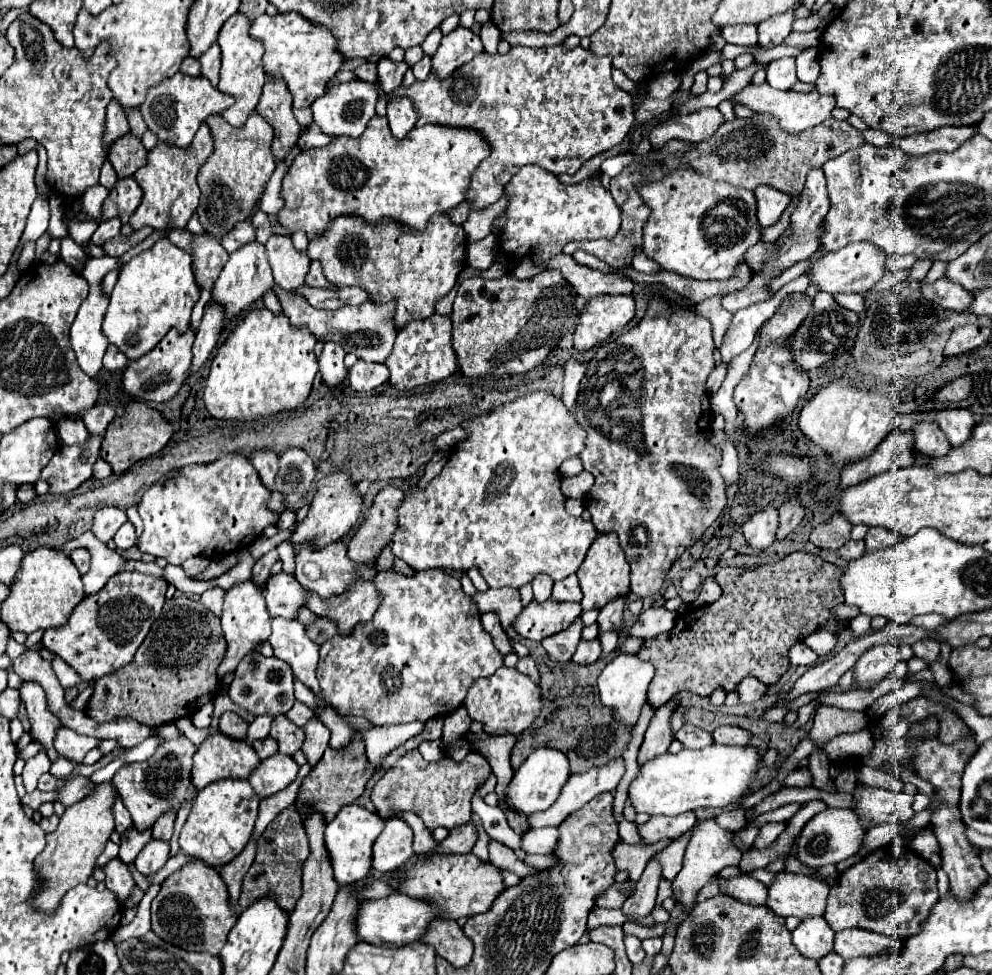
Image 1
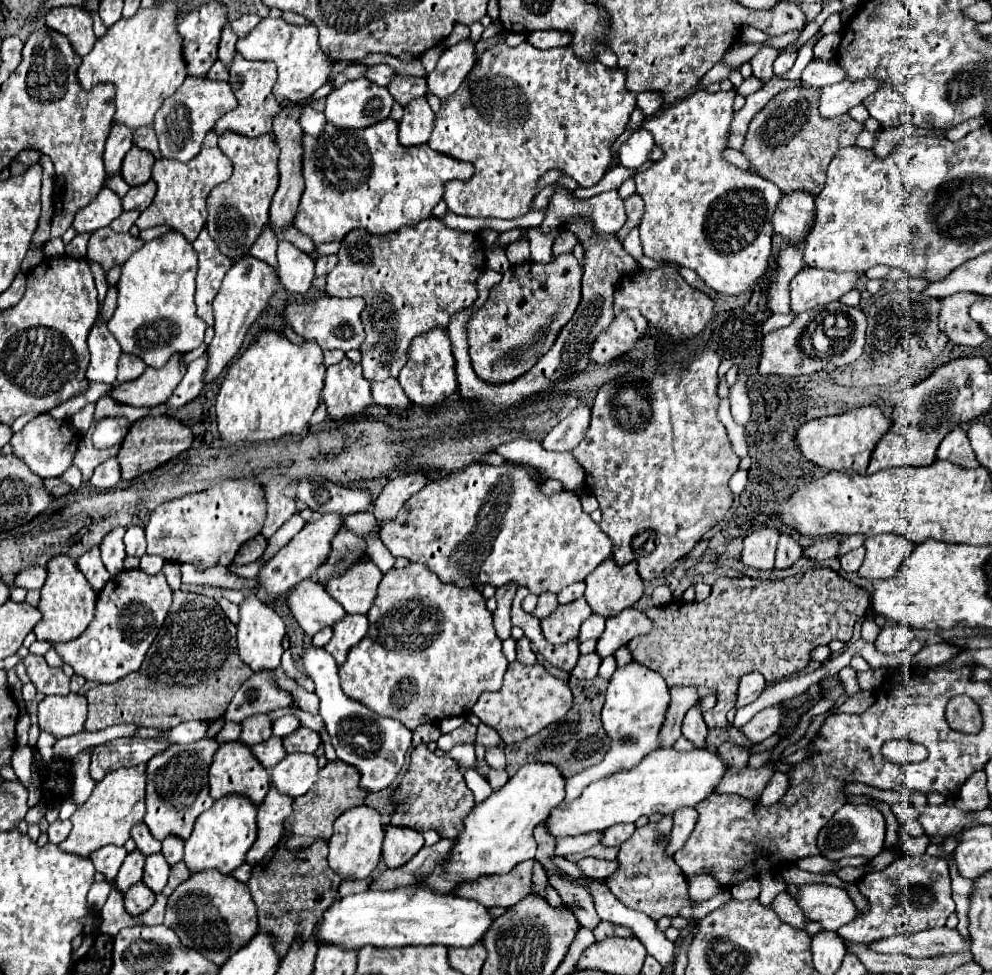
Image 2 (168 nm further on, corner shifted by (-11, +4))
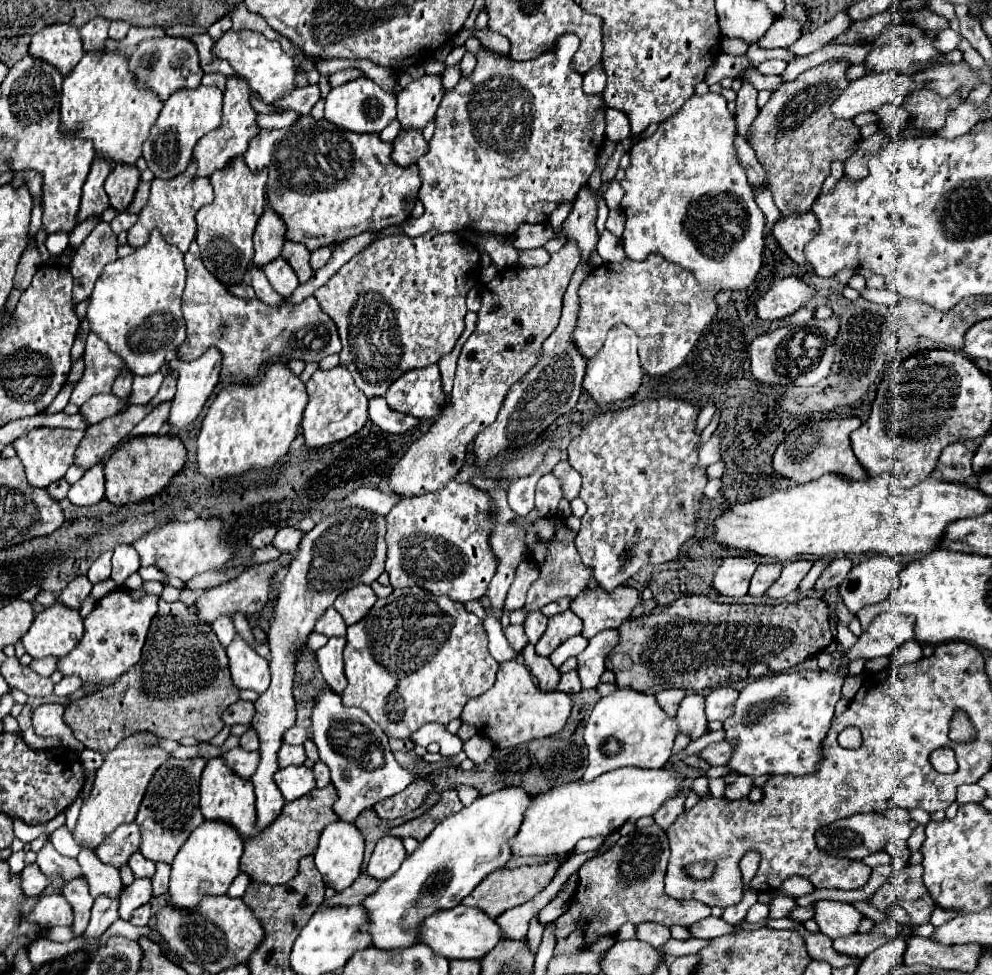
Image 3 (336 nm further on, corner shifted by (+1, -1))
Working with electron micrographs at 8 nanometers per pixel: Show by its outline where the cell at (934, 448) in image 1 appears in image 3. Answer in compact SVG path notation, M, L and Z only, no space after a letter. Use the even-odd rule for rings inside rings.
M956 442L946 446L938 460L938 470L942 472L944 480L950 482L966 482L972 476L972 456L976 448L972 448L968 442Z

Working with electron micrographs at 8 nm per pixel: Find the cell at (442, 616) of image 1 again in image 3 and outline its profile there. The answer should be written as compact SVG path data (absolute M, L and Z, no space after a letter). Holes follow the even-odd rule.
M400 588L388 598L380 598L366 618L348 626L344 666L348 686L342 694L344 706L358 706L392 738L410 738L422 724L448 724L460 718L464 702L480 696L496 682L498 662L488 652L488 636L482 620L464 610L460 602L446 596L434 596L426 590ZM424 610L440 610L440 614L422 614Z

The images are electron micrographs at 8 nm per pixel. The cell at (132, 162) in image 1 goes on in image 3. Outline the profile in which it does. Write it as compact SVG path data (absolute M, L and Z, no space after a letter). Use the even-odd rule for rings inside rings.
M114 166L110 176L106 178L104 190L110 198L110 206L116 212L124 212L130 206L138 182L140 182L140 172L136 166Z

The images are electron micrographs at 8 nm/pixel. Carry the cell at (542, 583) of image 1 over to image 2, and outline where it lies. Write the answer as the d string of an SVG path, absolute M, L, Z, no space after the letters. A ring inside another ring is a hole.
M542 593L542 595L538 597L538 605L536 605L536 609L534 609L532 613L534 613L538 619L542 619L542 617L550 615L550 613L556 609L556 605L558 605L556 593Z

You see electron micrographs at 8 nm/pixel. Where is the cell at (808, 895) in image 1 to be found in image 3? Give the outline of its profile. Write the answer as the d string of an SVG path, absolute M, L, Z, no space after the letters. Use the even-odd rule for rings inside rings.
M832 900L816 902L814 920L820 926L820 932L832 940L854 934L858 930L858 924L862 922L862 918L864 918L864 914L860 914L848 902L832 902Z

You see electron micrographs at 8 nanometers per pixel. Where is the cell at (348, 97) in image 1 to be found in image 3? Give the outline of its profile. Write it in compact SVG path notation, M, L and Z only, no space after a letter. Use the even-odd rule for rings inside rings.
M366 76L350 80L338 88L332 88L326 96L326 120L350 132L380 134L392 120L396 120L396 96Z

